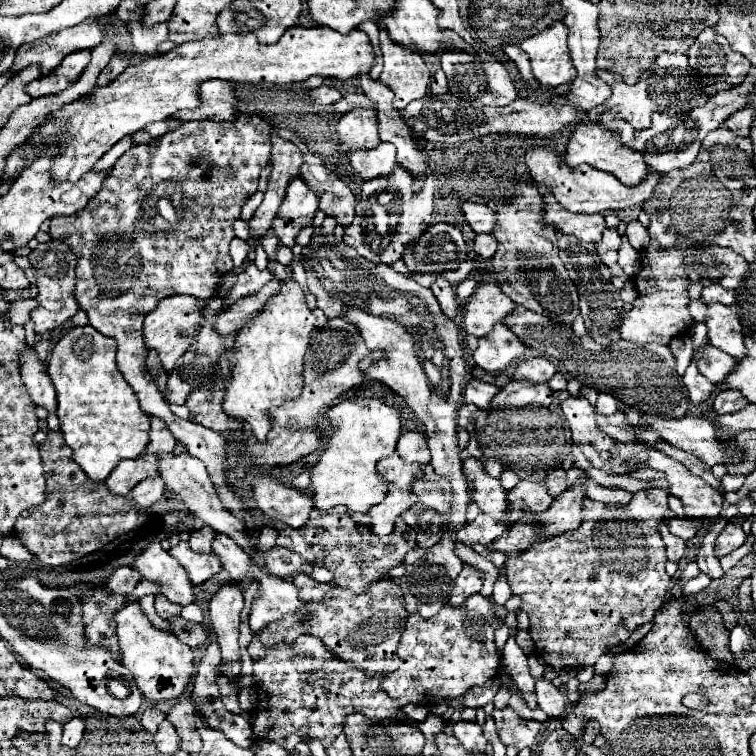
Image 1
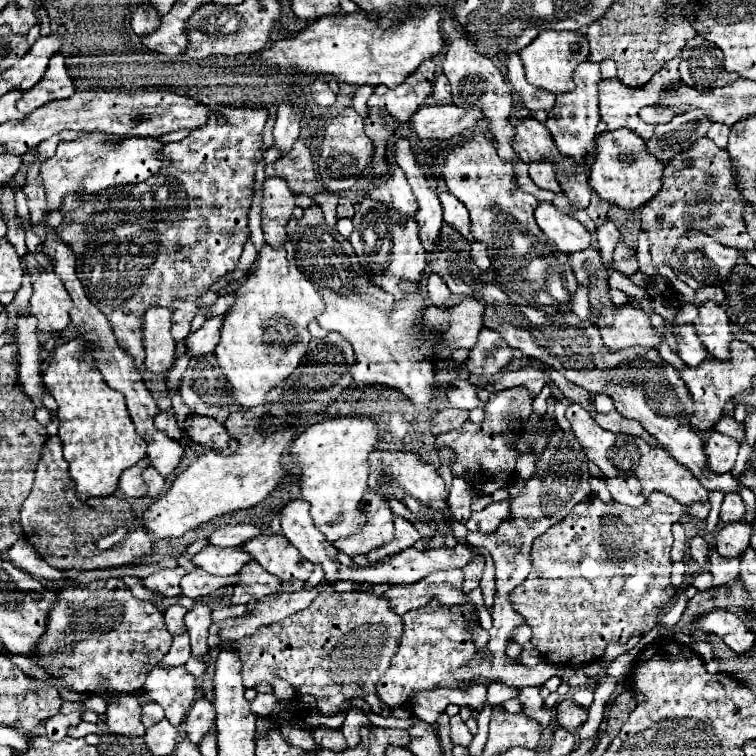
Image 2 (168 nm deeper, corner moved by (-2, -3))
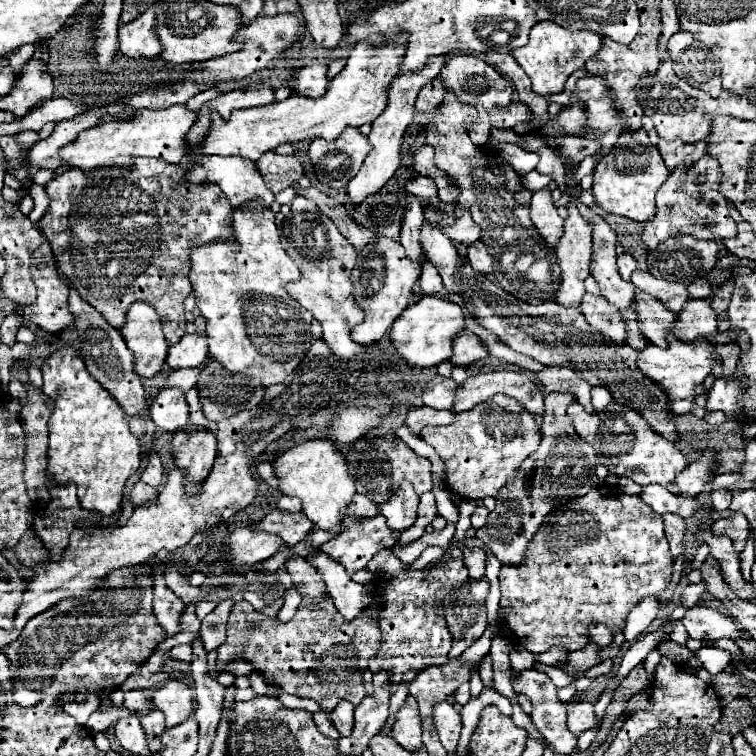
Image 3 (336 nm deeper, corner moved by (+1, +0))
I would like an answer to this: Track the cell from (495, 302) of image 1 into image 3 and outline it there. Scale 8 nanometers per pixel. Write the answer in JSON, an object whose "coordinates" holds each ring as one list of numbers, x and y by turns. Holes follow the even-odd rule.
{"coordinates":[[424,295,418,303,412,303,404,313,394,321,390,329,390,341,396,347,396,353,402,357,406,367,436,367,452,355,452,339,458,331,464,329,462,307,442,299]]}

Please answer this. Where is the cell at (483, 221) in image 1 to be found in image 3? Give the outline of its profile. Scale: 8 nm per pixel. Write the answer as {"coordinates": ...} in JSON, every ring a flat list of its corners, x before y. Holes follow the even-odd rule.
{"coordinates":[[414,173,412,179,404,183,404,191,406,191,406,193,412,193,412,195,418,197,420,201,424,201,424,199,430,199,432,203,440,201,440,199,438,199,438,193,436,193,434,181,428,179,428,177,424,177,424,175,416,175,416,173]]}

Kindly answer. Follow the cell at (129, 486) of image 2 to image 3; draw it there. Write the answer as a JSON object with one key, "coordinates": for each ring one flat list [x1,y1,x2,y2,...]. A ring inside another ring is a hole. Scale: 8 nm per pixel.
{"coordinates":[[138,481,138,483,134,485,130,497,132,497,132,501,134,501,136,507,138,507,138,505,152,505,152,503,156,503,158,489,156,489,156,487,150,487,150,485,142,483,142,481]]}

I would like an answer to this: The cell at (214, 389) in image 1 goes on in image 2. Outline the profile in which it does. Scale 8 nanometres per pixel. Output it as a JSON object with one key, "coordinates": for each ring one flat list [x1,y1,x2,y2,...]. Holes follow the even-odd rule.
{"coordinates":[[189,414,185,420,185,430,193,442,205,444,209,448,219,448,225,454,233,454,239,448,239,442,231,438,225,426,217,422,215,418,201,416,201,414]]}

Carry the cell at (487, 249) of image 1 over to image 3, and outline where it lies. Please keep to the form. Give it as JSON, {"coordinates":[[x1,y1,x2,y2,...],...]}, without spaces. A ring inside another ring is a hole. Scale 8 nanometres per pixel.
{"coordinates":[[476,241,468,247,468,253,466,253,466,259,468,263,472,265,472,269,480,275,492,275,494,273,494,267,492,267,492,257,488,255,488,249,482,241]]}

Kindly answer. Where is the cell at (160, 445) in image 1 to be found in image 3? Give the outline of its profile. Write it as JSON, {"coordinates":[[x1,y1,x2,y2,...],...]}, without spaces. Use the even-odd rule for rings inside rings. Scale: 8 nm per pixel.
{"coordinates":[[178,387,162,389,150,405,150,417,164,431,182,431,188,425,188,405,184,393]]}

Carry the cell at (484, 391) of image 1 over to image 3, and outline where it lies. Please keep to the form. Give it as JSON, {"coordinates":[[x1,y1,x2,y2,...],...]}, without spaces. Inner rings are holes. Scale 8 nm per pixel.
{"coordinates":[[436,375,428,383,428,387,422,395,422,401,424,401,424,405,434,407,434,409,450,409,454,395,456,395,456,389,458,389,458,385,454,379,446,379,446,377]]}

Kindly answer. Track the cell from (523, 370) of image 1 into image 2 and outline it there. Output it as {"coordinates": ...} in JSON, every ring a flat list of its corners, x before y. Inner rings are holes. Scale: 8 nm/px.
{"coordinates":[[525,366,513,372,507,372,503,378,495,382,495,390,505,390,511,386,525,386,533,394,539,394,541,388,547,384,547,374,539,366]]}

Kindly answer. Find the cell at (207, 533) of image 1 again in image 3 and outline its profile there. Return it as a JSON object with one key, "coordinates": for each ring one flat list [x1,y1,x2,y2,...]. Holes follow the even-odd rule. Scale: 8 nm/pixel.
{"coordinates":[[274,509,270,515,266,515,260,523,252,525,256,529,266,529,268,533,280,535,286,545,296,545,314,525,304,517,304,513,290,513,290,511,280,511]]}

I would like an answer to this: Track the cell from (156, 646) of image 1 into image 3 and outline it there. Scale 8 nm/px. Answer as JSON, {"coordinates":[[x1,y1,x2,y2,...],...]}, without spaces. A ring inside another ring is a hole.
{"coordinates":[[168,681,154,693,154,705,164,711,166,727,180,725,194,709,194,691,182,681]]}

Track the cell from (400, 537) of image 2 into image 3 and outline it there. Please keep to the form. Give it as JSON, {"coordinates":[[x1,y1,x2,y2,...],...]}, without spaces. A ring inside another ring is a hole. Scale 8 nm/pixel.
{"coordinates":[[402,481,398,491,394,491,380,509,392,531,404,531,414,525,416,513,418,513,418,503,420,503,420,497,414,491,412,483]]}

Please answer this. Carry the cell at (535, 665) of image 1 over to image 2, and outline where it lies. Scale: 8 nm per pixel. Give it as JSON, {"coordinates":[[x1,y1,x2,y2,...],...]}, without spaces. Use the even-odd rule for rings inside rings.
{"coordinates":[[525,686,519,692,519,700,523,702,523,712,529,718,537,720,541,724,541,728,547,728,551,722,551,712,543,710,545,700,539,696,539,690,541,690,541,686]]}

